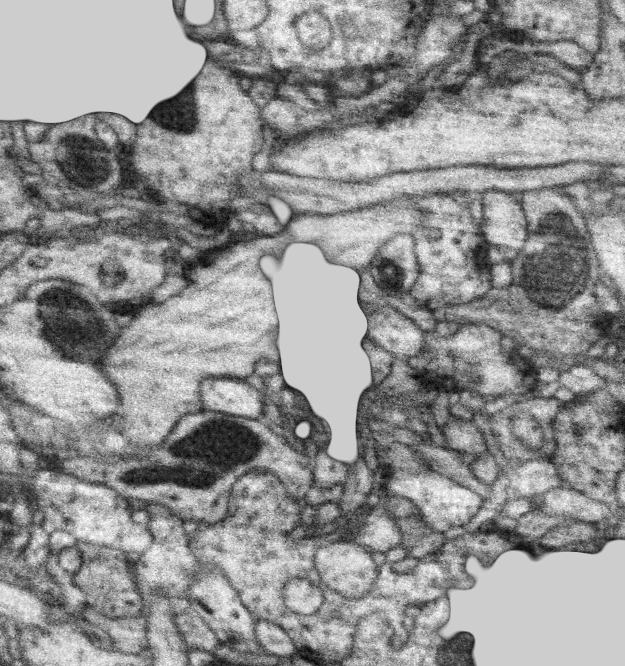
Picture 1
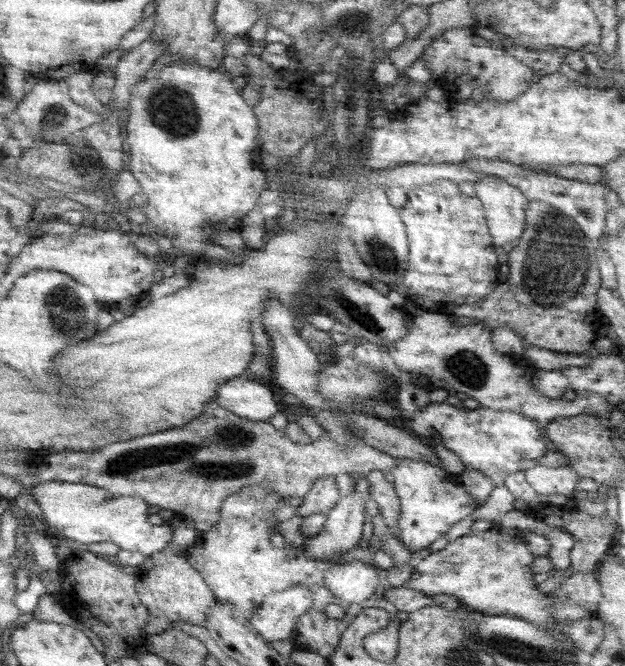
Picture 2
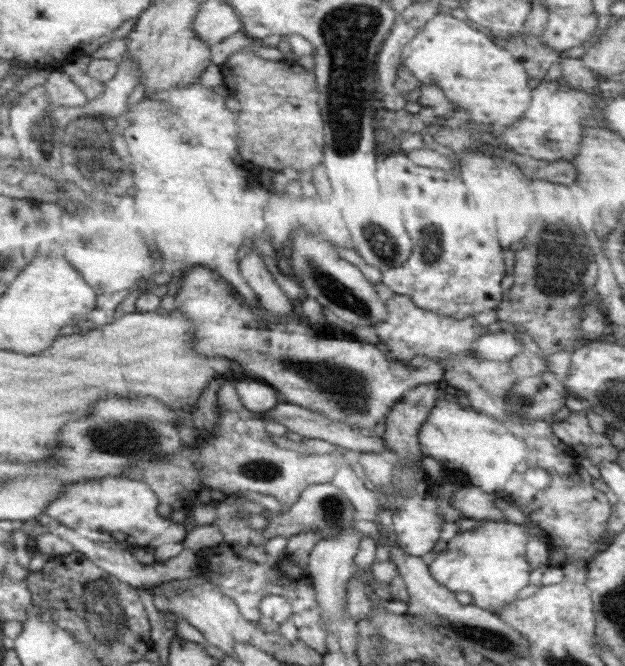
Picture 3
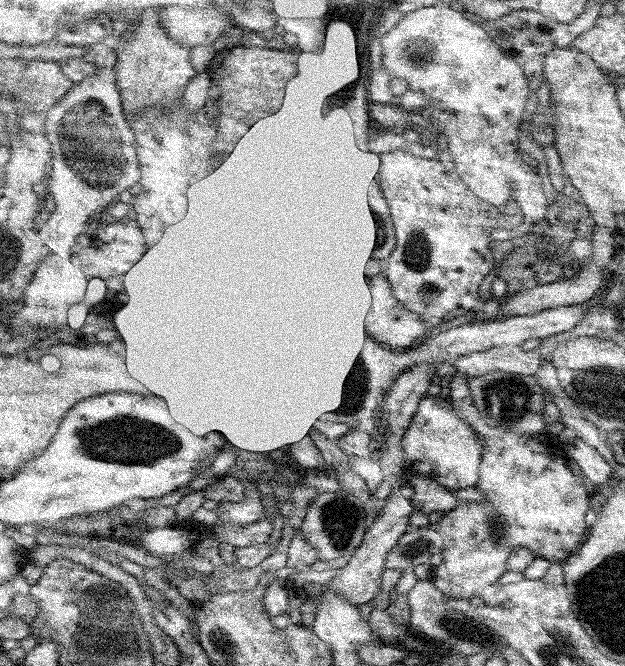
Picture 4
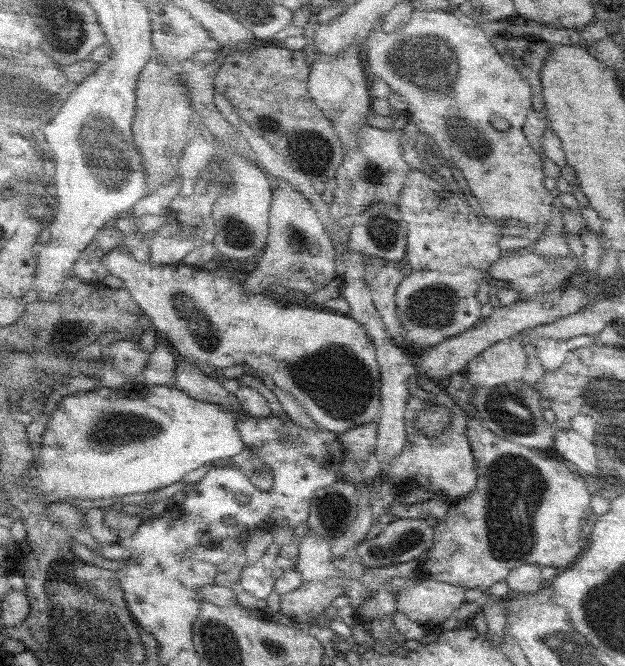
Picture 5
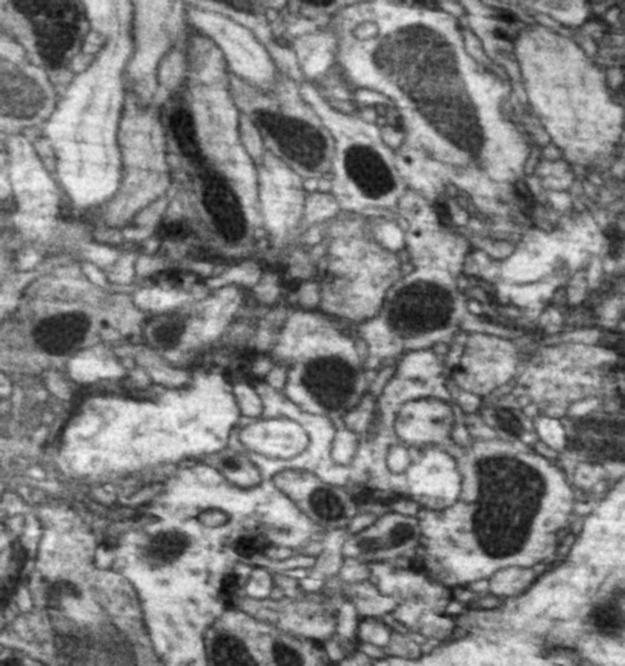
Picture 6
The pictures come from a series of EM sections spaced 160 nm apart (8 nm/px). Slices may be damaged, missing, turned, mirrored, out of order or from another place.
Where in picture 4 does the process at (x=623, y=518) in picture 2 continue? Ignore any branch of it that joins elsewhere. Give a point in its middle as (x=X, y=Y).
(x=597, y=468)

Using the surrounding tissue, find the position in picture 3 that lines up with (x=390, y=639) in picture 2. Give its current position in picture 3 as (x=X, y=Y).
(x=394, y=639)

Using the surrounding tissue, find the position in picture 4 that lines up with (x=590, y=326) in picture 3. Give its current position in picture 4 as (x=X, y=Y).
(x=577, y=319)

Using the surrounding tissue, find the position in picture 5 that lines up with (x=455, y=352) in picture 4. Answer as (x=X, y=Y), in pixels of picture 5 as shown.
(x=464, y=359)

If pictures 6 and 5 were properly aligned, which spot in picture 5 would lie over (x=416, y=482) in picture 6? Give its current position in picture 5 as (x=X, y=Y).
(x=425, y=485)

